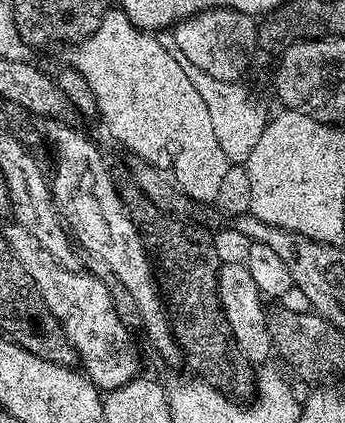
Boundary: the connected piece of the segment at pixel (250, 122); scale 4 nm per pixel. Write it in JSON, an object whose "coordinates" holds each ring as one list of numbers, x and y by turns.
{"coordinates":[[172,44,170,50,173,59,177,59,181,71,189,75,189,83,193,83,193,87,197,87,197,91,201,94,201,100,205,103,209,119,213,123,213,132,217,134,217,143,221,151,225,151,228,162,247,162,253,147,257,147,257,139,261,139,261,131,265,131,267,126,269,112,267,113,266,107,251,95,243,83,217,79,214,75,208,75,201,67,196,67,185,56,185,51,180,45]]}

